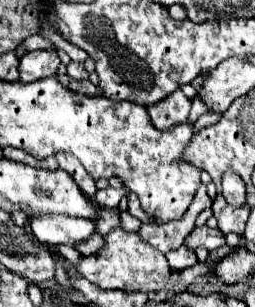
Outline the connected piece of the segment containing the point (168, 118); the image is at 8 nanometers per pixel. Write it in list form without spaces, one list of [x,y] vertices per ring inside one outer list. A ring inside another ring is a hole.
[[[177,90],[173,96],[153,104],[153,108],[147,108],[147,112],[159,130],[167,130],[179,122],[185,122],[189,118],[189,108],[191,100],[181,90]]]

